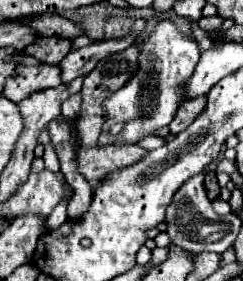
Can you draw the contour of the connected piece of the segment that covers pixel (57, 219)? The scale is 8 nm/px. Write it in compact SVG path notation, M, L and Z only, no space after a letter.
M69 199L60 202L47 218L47 227L51 230L57 229L67 220L67 205Z

